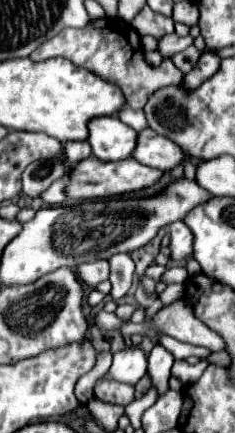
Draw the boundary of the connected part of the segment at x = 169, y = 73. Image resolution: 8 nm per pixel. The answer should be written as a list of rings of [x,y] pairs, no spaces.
[[[109,17],[91,21],[83,29],[63,29],[53,39],[41,43],[29,57],[33,61],[45,61],[51,57],[69,59],[73,65],[83,67],[99,75],[101,79],[117,85],[125,97],[127,107],[131,109],[143,109],[151,93],[167,85],[179,85],[183,81],[183,73],[175,67],[171,59],[165,59],[159,67],[151,67],[145,61],[144,49],[141,49],[141,41],[135,29],[125,21]]]

